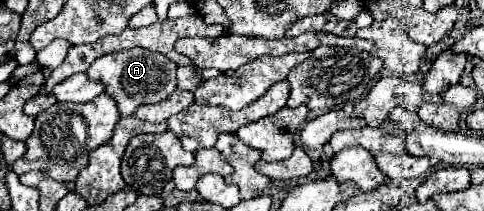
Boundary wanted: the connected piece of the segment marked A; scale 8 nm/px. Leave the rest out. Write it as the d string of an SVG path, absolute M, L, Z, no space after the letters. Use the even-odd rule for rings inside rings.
M131 48L131 50L121 50L121 52L113 52L97 58L89 66L87 74L89 74L89 80L101 82L105 86L105 94L109 94L117 102L121 116L131 116L139 106L157 104L169 98L177 90L175 70L177 70L177 64L165 58L161 52Z

